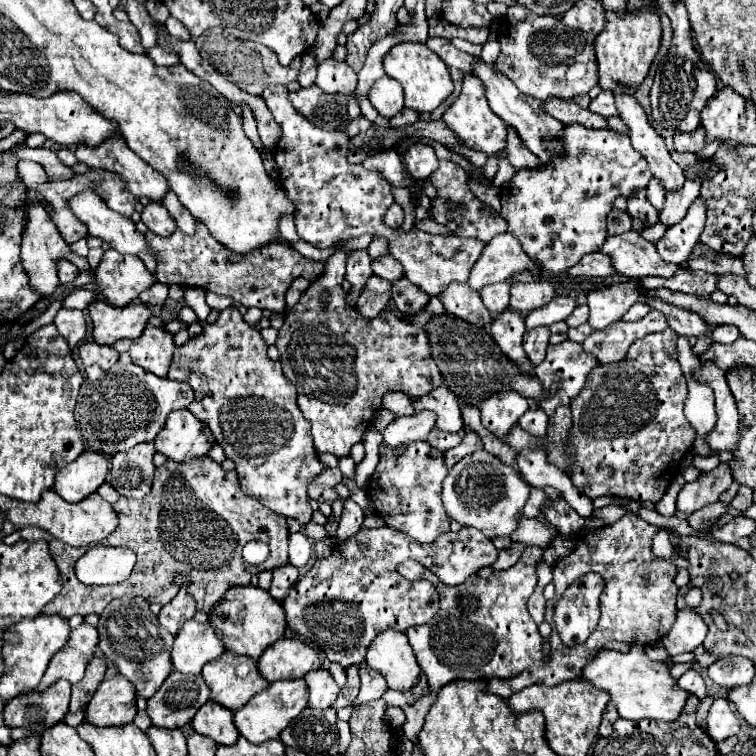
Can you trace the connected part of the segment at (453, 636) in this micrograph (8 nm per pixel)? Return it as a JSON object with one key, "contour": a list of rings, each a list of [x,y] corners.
{"contour":[[[528,546],[520,560],[508,568],[494,572],[490,578],[466,580],[458,586],[442,584],[434,572],[420,562],[404,562],[398,572],[406,580],[430,580],[440,592],[438,614],[422,626],[408,628],[406,636],[424,670],[432,692],[456,678],[510,678],[530,666],[542,666],[542,636],[526,610],[526,602],[536,586],[536,562],[544,548]]]}

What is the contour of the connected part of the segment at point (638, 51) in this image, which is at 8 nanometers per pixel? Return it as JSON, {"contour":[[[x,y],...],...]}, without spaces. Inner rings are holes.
{"contour":[[[644,6],[636,12],[628,12],[626,16],[612,14],[612,20],[606,24],[604,32],[596,38],[596,60],[600,72],[602,90],[612,90],[614,84],[638,86],[648,74],[648,68],[658,54],[662,44],[662,24],[660,16],[652,6]]]}

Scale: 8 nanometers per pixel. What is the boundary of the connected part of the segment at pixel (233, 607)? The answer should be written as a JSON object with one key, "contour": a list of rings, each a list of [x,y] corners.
{"contour":[[[244,586],[244,588],[232,588],[224,594],[224,600],[216,604],[210,612],[210,624],[214,626],[216,634],[224,642],[224,648],[242,656],[258,658],[270,644],[284,638],[286,630],[286,616],[280,602],[272,600],[266,590],[256,586]]]}

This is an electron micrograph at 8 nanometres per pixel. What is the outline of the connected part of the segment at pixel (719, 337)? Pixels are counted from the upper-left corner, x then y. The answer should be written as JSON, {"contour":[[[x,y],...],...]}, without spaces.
{"contour":[[[720,324],[720,326],[714,328],[712,336],[714,336],[714,342],[730,344],[730,342],[734,342],[740,336],[740,330],[736,326],[730,326],[730,324]]]}

